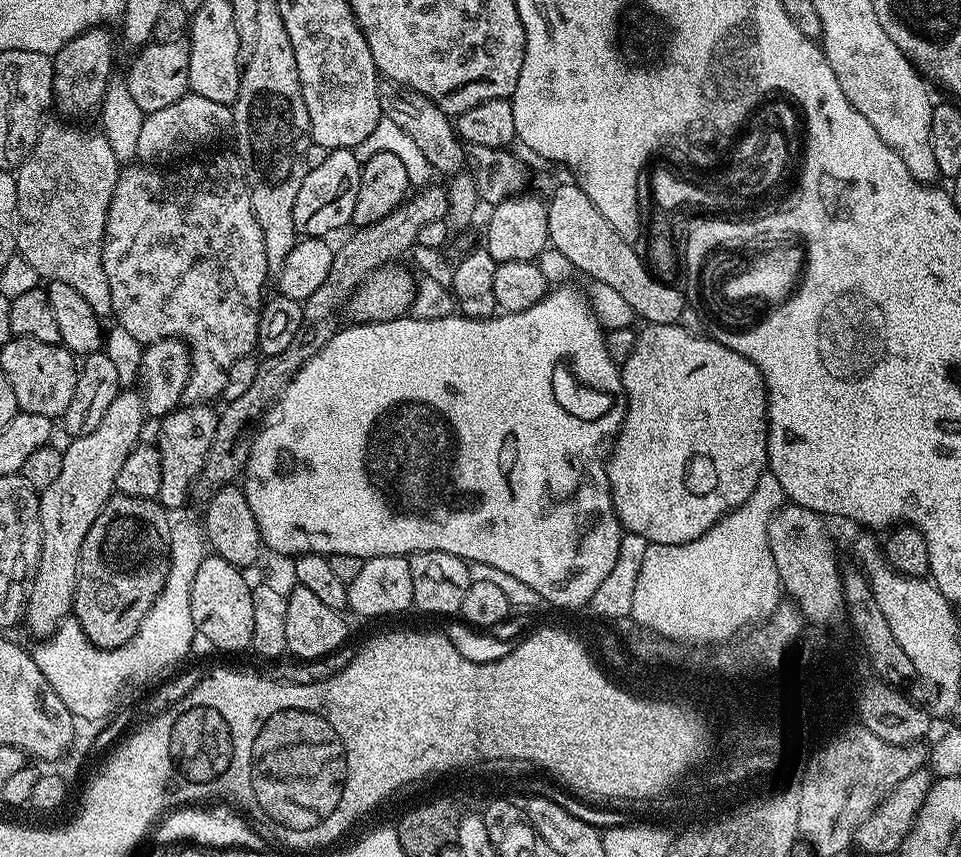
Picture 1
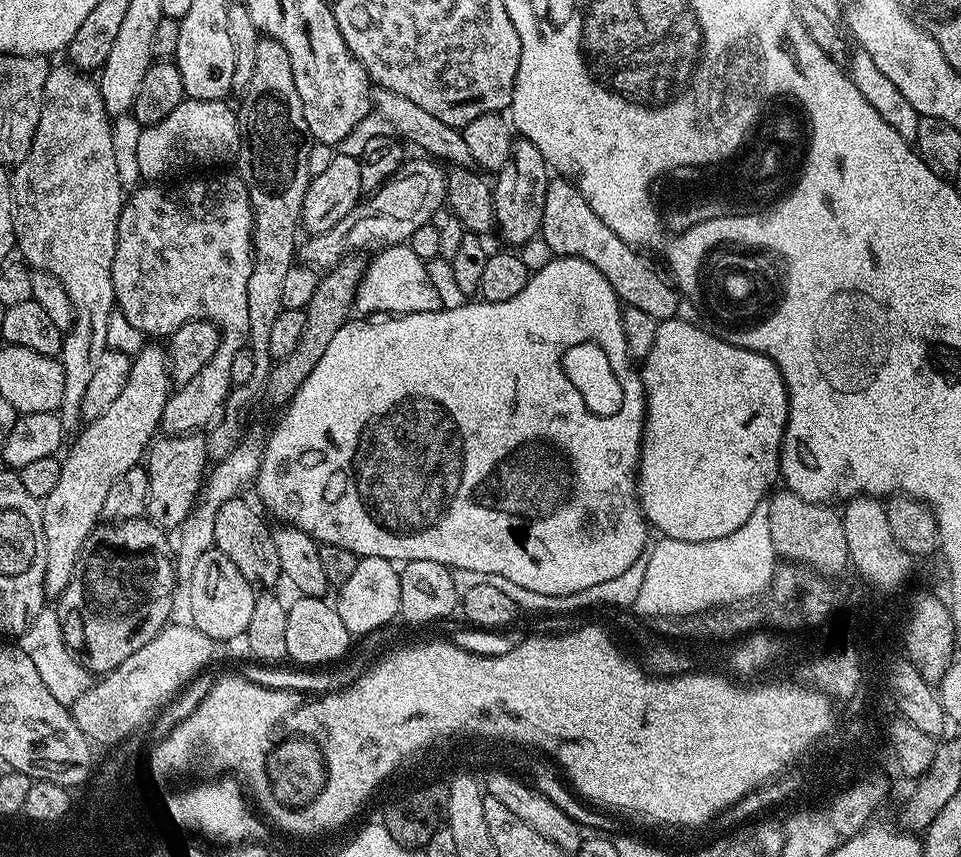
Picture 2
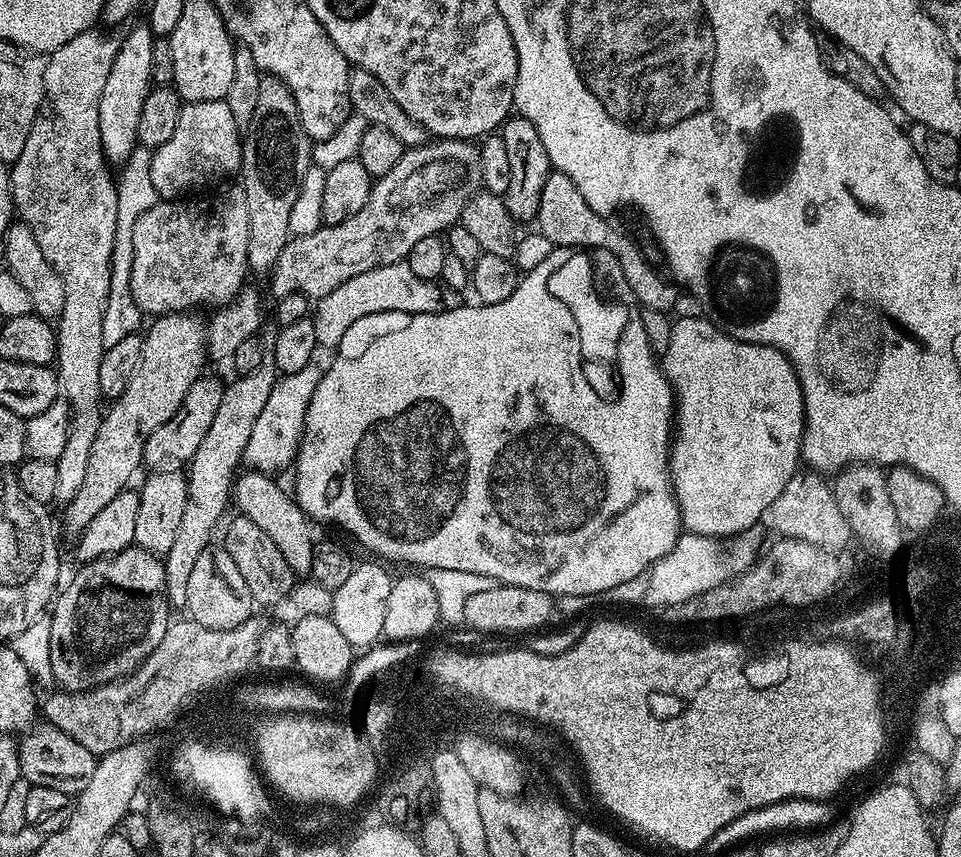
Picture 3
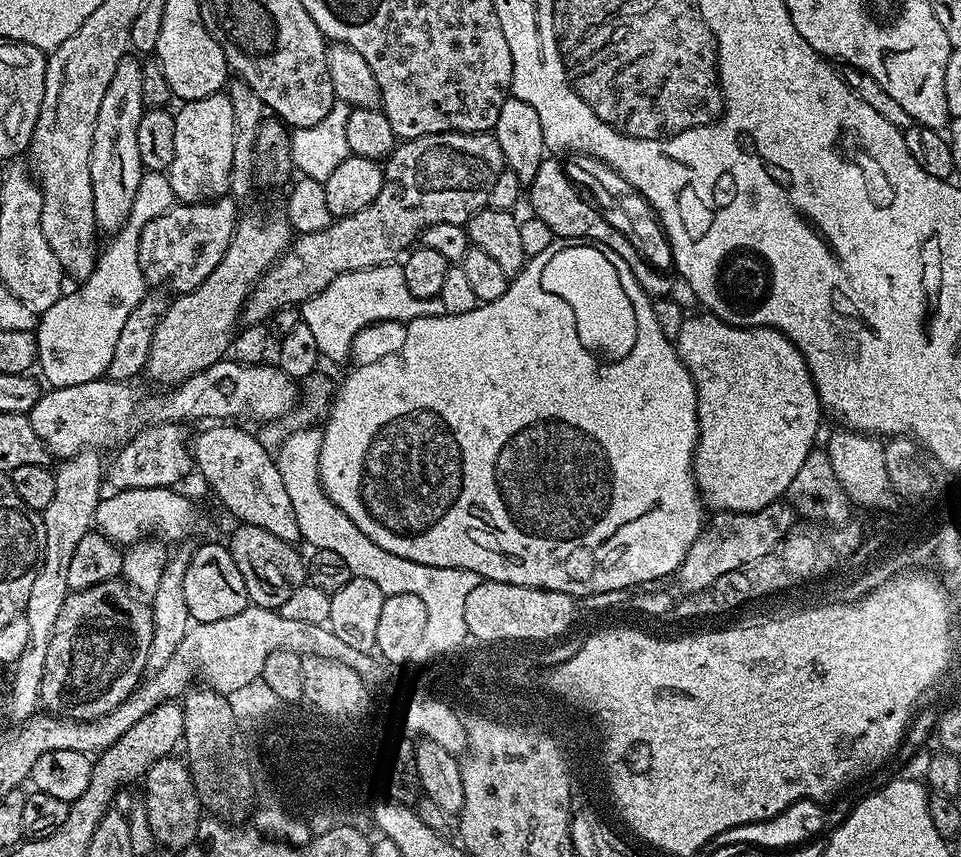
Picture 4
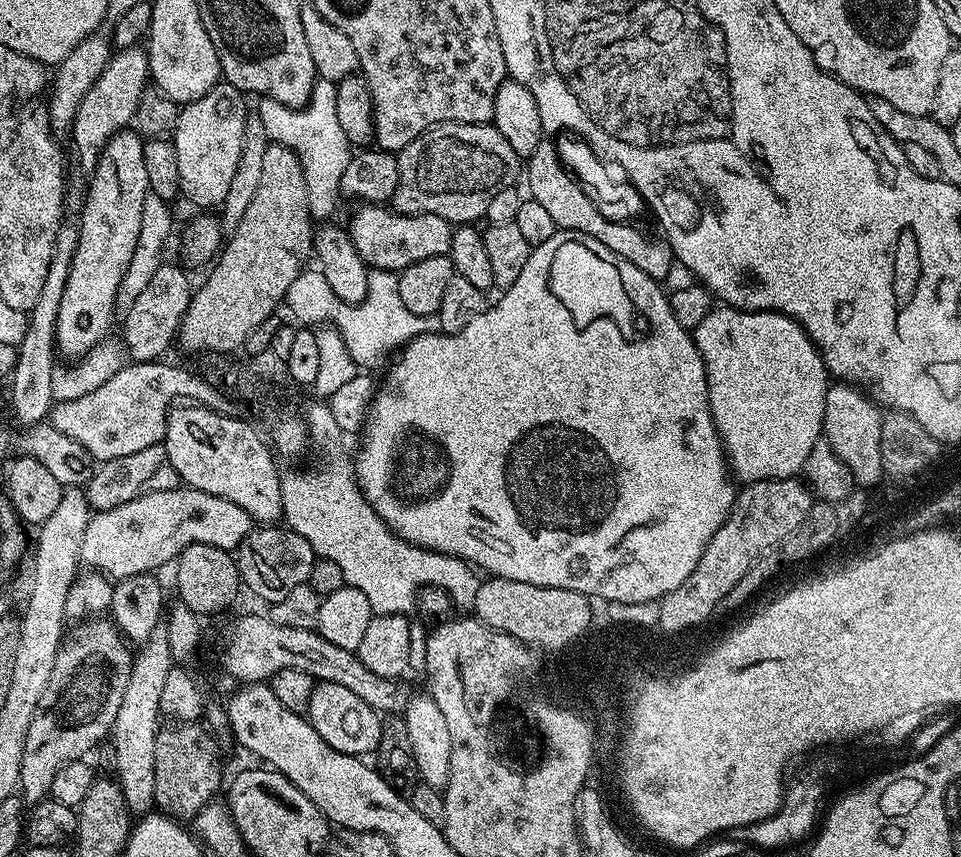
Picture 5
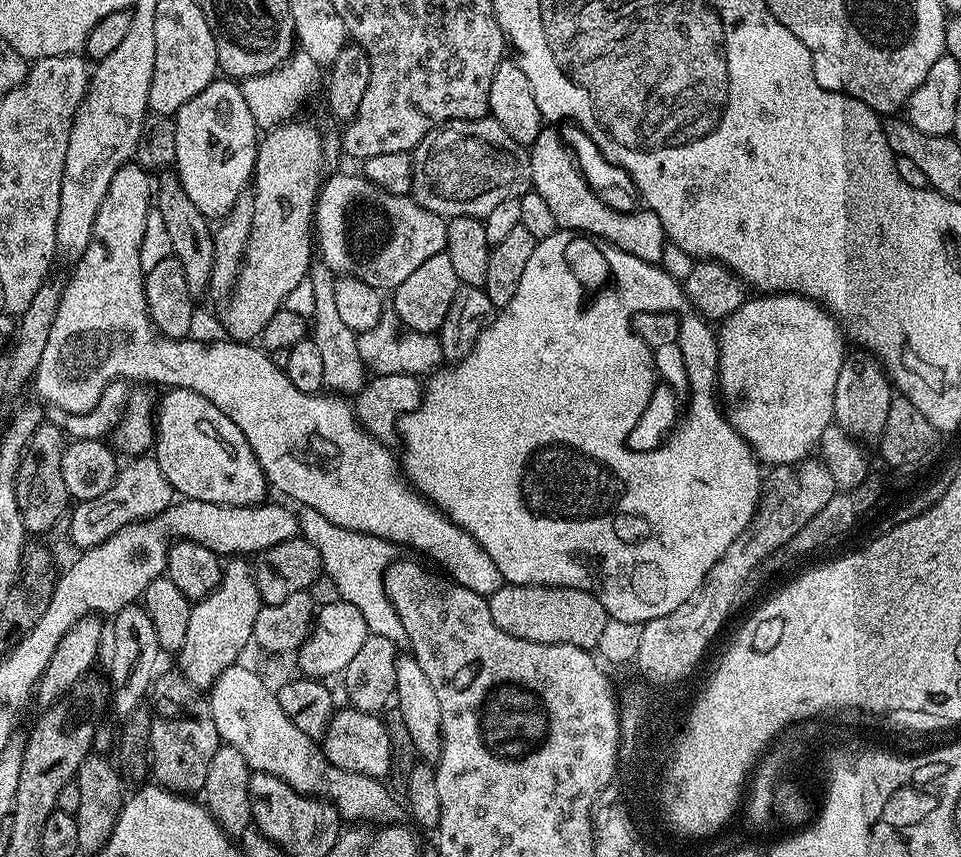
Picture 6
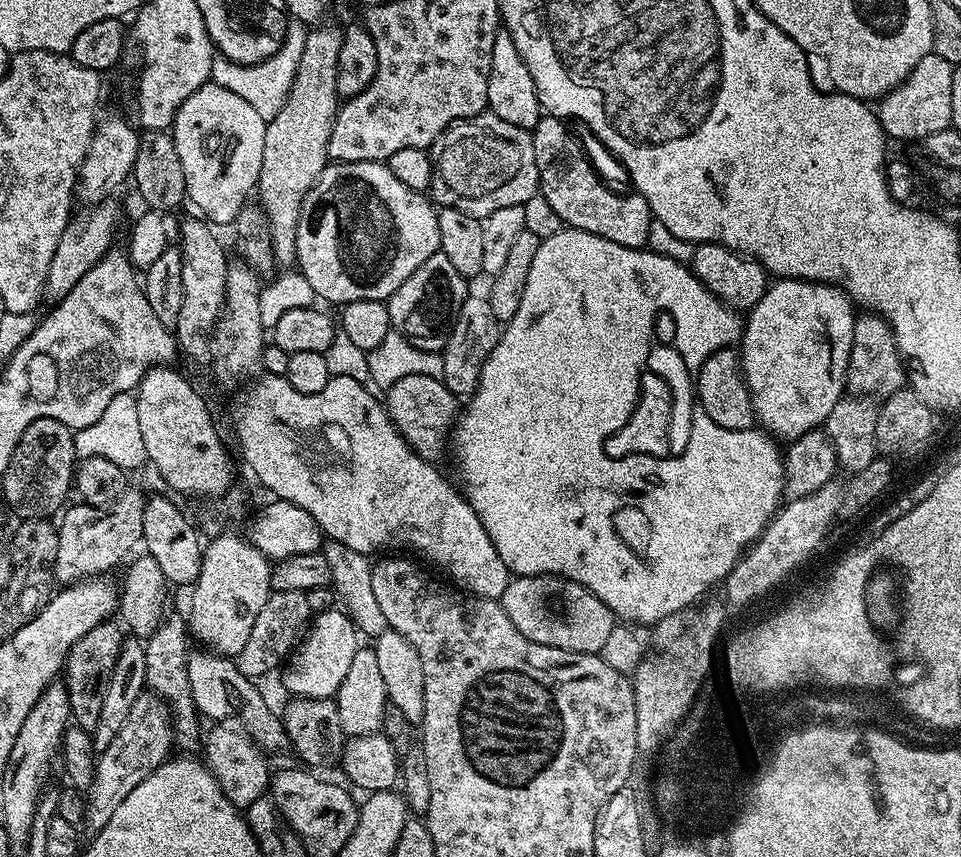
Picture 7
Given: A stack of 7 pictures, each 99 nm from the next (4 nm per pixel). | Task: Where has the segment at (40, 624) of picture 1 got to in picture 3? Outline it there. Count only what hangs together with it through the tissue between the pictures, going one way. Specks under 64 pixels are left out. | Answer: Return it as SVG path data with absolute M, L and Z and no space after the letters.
M195 311L190 312L171 312L165 316L157 316L151 321L152 329L148 333L143 333L140 341L142 359L138 362L138 371L134 373L134 378L126 385L126 390L111 401L112 408L103 413L100 425L98 426L98 438L94 438L94 447L90 452L90 466L86 466L86 479L82 486L78 486L78 494L68 501L64 512L64 524L73 534L83 532L86 526L90 526L90 521L94 519L94 514L102 510L120 492L129 487L132 475L144 464L144 447L148 441L148 436L162 426L177 412L186 398L186 390L194 386L194 382L200 379L205 371L204 360L209 359L208 342L206 339L206 320L200 317Z

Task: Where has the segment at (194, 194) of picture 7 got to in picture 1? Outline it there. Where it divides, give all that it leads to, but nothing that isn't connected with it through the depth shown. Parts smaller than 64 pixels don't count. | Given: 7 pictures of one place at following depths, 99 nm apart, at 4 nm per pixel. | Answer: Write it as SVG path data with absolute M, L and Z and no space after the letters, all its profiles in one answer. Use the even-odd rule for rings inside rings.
M189 91L187 96L178 98L178 102L174 102L171 106L145 115L142 130L138 130L136 160L148 166L164 166L169 162L183 161L193 155L191 152L195 148L218 139L224 131L229 131L231 128L232 110L229 105L210 102L210 98L202 98ZM167 160L172 161L167 162Z

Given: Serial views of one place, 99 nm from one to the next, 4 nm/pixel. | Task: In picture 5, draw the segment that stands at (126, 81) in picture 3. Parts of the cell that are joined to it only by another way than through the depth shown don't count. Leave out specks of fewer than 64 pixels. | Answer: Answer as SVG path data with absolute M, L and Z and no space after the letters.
M125 130L114 134L110 142L102 150L100 161L90 173L92 182L88 193L84 196L84 209L80 212L80 224L76 234L76 249L70 266L70 274L66 282L66 290L62 290L62 302L58 306L56 319L56 347L59 355L69 356L75 362L91 348L109 339L112 319L118 316L116 295L122 286L122 278L126 274L126 266L134 258L134 246L138 246L138 230L142 230L142 206L150 194L146 178L146 158L144 157L144 140L139 132Z

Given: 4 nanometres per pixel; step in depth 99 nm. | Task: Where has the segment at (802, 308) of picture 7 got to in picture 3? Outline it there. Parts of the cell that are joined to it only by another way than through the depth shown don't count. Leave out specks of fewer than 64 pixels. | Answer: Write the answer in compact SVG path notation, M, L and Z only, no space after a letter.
M698 315L673 319L670 346L666 346L666 350L662 353L662 367L664 376L672 383L674 397L674 435L668 457L668 473L672 475L672 492L676 496L681 525L691 535L709 538L730 536L754 527L759 520L765 519L768 507L772 505L774 498L782 494L786 482L790 482L790 478L796 475L802 464L800 447L804 437L804 399L800 389L800 379L796 377L794 366L777 348L735 340L733 336L726 335L711 319Z

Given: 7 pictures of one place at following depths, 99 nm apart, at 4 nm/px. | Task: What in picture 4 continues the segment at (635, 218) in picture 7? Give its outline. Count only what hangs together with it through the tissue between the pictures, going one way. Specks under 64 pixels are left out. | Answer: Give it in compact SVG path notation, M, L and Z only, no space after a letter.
M546 158L542 162L542 166L538 166L538 174L534 174L534 182L527 185L526 200L532 203L531 215L546 222L546 226L550 228L556 238L563 241L589 240L614 250L614 254L618 254L618 258L622 258L622 262L626 262L626 266L630 266L630 274L634 274L638 286L642 286L642 290L647 296L667 297L672 280L665 273L647 264L642 258L642 254L638 254L638 250L634 250L634 246L630 246L630 242L626 242L626 238L622 234L618 234L618 230L614 230L614 226L610 226L610 222L606 222L606 218L602 218L600 209L596 207L595 203L585 199L581 189L577 188L572 179L564 173L563 163L559 159L556 161Z

